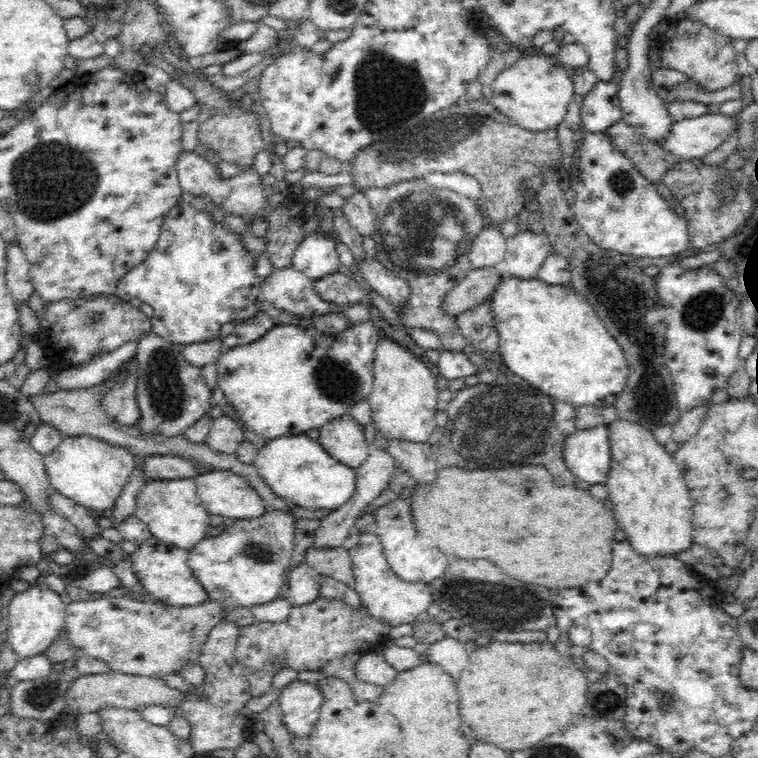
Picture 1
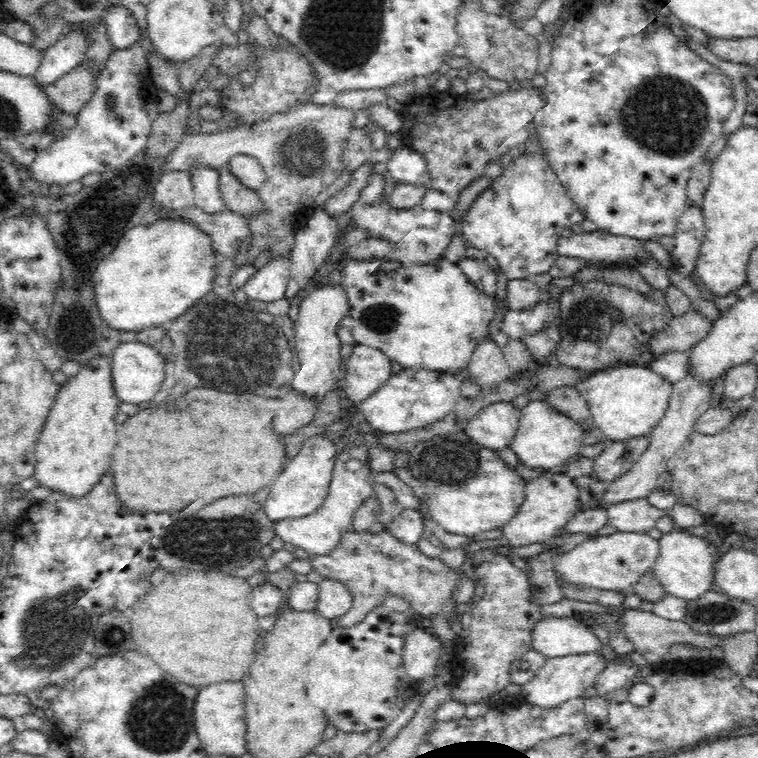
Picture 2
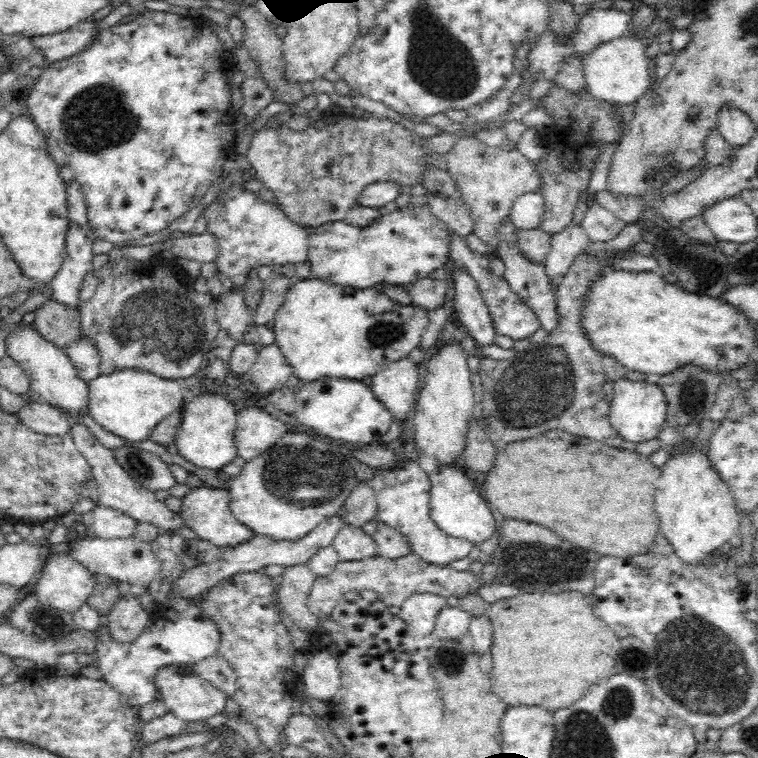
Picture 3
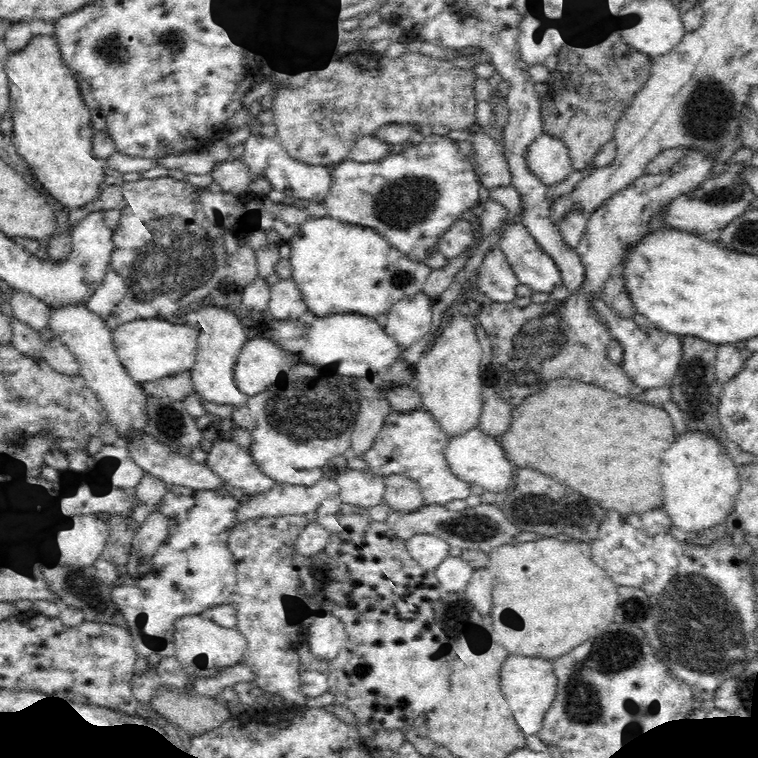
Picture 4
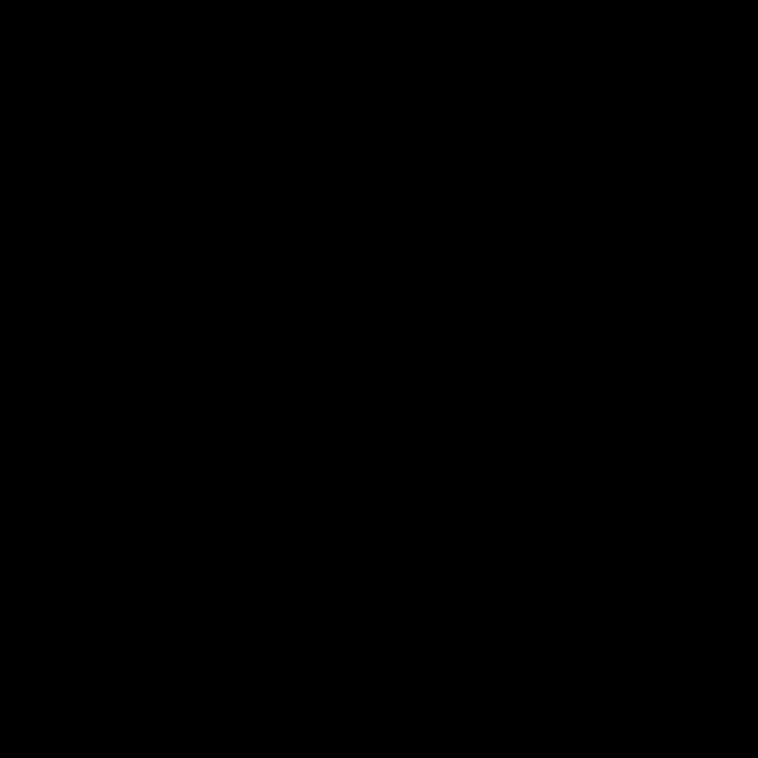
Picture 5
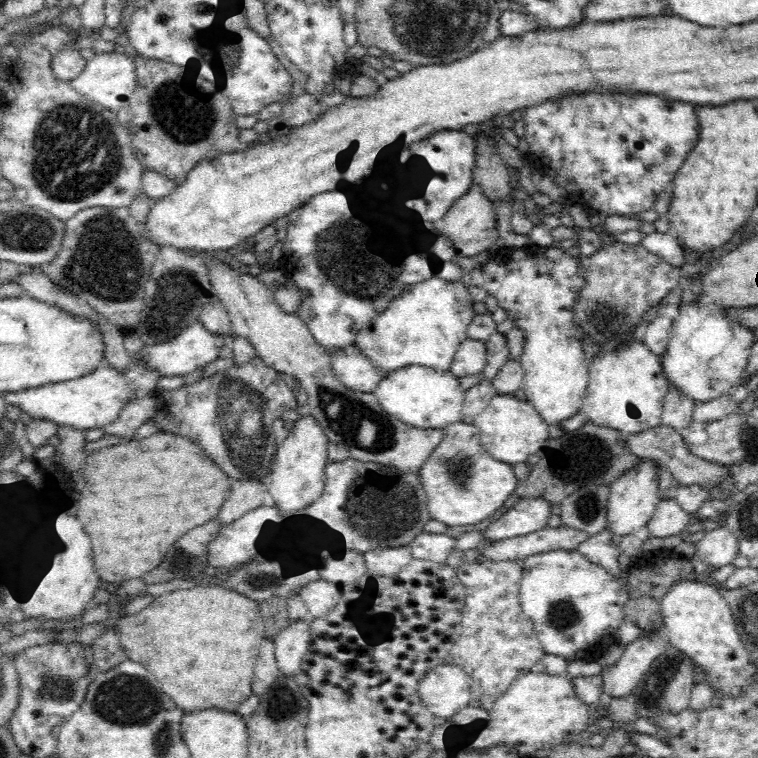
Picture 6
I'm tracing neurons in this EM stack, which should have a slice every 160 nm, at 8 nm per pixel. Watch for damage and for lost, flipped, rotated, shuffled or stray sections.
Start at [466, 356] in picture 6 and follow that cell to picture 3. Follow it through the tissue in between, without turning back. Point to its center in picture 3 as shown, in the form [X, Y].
[270, 372]

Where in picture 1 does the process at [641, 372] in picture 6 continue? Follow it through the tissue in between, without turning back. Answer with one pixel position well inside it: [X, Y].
[91, 473]

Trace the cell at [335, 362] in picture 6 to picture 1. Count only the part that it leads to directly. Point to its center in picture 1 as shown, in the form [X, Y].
[343, 439]

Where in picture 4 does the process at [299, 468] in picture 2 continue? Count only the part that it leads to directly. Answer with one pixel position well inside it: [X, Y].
[474, 458]

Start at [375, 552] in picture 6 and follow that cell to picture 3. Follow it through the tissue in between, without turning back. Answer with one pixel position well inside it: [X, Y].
[351, 544]

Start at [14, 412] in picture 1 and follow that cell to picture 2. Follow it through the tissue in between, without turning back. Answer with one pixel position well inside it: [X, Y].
[689, 399]

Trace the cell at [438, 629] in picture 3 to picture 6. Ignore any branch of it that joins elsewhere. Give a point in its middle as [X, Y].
[289, 646]

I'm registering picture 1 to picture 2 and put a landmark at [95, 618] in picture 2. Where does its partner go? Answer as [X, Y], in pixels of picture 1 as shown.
[621, 682]

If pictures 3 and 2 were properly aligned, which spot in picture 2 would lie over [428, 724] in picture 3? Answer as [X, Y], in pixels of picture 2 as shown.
[314, 705]

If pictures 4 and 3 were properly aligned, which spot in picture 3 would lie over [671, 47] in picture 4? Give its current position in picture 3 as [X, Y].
[649, 93]

